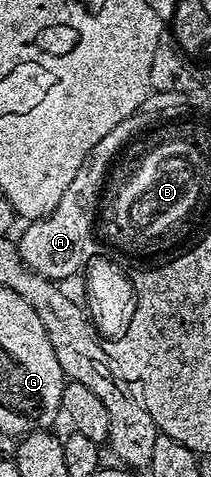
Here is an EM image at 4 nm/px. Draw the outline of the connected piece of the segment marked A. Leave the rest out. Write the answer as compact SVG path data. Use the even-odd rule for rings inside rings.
M138 112L124 123L122 128L114 132L105 139L94 150L95 157L83 160L81 170L75 172L75 180L67 187L67 192L63 192L59 204L55 204L55 212L51 212L45 218L39 218L28 223L29 226L22 232L21 238L17 242L17 250L21 253L21 260L29 269L36 274L42 274L44 278L52 280L62 280L69 278L73 273L80 271L88 263L91 257L89 245L92 244L93 230L95 234L95 223L98 216L93 213L96 206L93 204L93 194L98 193L101 176L107 172L109 165L113 162L113 157L124 148L129 142L129 133L137 130L147 122L146 115Z

